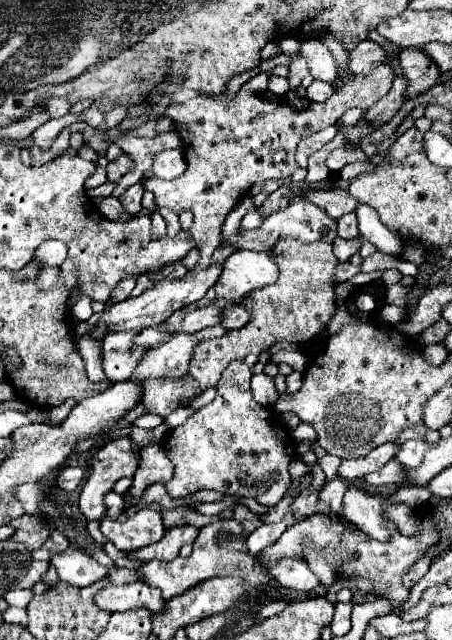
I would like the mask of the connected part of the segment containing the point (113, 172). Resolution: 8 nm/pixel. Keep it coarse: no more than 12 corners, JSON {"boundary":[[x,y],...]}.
{"boundary":[[126,153],[106,165],[108,181],[118,181],[134,169]]}

